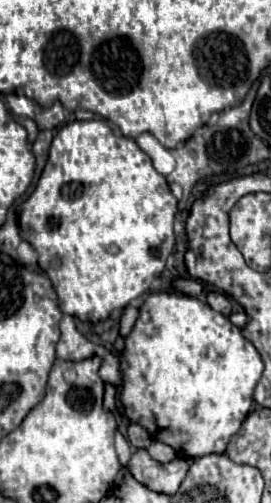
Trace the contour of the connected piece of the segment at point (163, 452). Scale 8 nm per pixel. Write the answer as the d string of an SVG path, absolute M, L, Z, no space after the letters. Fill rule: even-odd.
M153 441L153 443L149 445L149 453L151 453L151 457L153 457L155 461L159 461L159 463L167 463L167 461L171 461L171 459L177 457L177 453L175 453L169 445L165 445L165 443L161 443L161 441Z

